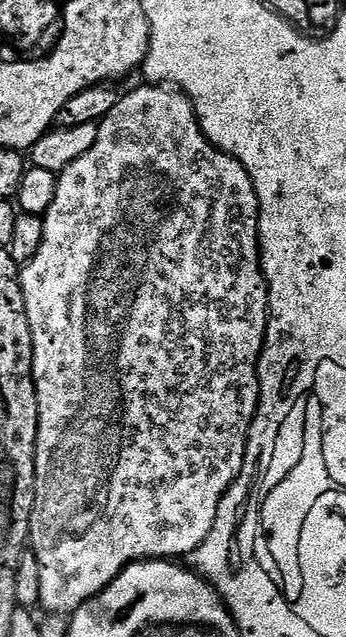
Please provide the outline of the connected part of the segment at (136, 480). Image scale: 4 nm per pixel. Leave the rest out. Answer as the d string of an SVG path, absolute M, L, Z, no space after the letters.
M141 85L135 91L123 94L116 105L98 123L96 133L96 145L84 153L84 157L76 157L72 165L68 165L58 175L56 195L52 197L52 205L48 205L45 215L42 216L44 235L40 241L40 247L36 253L21 268L20 278L22 292L24 293L24 305L28 313L28 325L32 333L32 345L34 346L34 388L38 398L38 443L36 444L36 481L34 482L34 508L30 518L30 542L29 550L34 552L40 565L40 603L50 611L58 615L73 616L92 597L100 592L113 588L118 579L118 574L125 567L132 567L143 562L142 553L150 553L150 545L132 545L132 555L114 555L108 549L114 549L108 545L108 539L104 535L98 535L98 507L106 505L108 499L102 497L106 489L124 489L124 497L134 499L140 505L140 533L174 533L174 525L180 525L180 537L182 537L182 557L188 557L201 545L212 533L212 525L216 521L216 509L220 509L220 501L226 496L226 490L234 484L234 479L240 473L242 462L246 456L246 439L250 436L250 422L258 408L258 354L262 352L262 343L266 339L266 316L270 306L270 298L266 292L266 279L262 276L262 264L258 249L258 198L254 192L252 181L233 155L225 155L206 140L204 133L198 128L198 120L194 118L194 107L190 104L190 98L173 85Z

